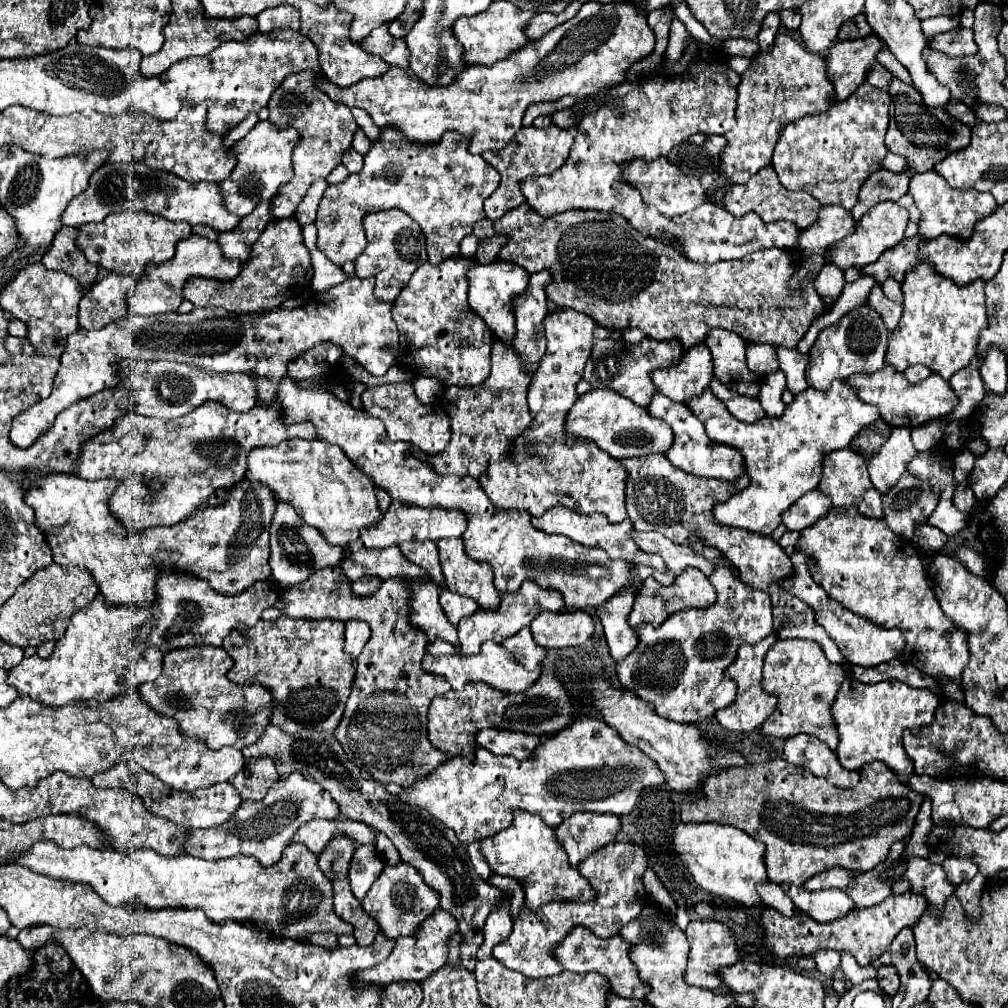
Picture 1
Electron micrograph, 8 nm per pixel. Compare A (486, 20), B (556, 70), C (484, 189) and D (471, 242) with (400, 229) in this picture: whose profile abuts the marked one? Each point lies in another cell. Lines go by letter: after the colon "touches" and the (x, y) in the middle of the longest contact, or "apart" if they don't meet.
A: apart
B: apart
C: touches (403, 212)
D: apart

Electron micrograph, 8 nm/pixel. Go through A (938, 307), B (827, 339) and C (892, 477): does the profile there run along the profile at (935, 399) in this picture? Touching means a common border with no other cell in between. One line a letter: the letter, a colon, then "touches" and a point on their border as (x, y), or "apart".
A: touches (894, 368)
B: touches (865, 373)
C: touches (902, 426)

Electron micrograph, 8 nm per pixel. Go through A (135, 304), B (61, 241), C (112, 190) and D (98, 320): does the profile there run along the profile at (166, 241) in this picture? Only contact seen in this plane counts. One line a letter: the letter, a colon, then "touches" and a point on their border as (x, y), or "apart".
A: touches (164, 260)
B: touches (81, 251)
C: touches (140, 211)
D: touches (123, 274)

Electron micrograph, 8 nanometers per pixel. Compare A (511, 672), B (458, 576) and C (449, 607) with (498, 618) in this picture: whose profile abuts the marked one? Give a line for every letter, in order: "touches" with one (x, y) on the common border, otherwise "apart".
A: touches (480, 648)
B: touches (496, 606)
C: touches (466, 616)

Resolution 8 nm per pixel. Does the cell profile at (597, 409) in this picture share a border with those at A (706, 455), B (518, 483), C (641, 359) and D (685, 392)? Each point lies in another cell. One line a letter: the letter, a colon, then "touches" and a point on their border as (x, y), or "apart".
A: touches (666, 423)
B: touches (586, 438)
C: touches (622, 395)
D: apart

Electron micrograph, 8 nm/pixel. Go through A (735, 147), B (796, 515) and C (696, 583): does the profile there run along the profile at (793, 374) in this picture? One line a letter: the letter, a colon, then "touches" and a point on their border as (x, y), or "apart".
A: apart
B: apart
C: apart

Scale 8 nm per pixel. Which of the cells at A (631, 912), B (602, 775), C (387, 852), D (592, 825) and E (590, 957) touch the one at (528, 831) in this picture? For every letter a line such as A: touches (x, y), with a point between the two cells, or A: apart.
A: touches (569, 901)
B: touches (512, 820)
C: apart
D: touches (564, 850)
E: apart

